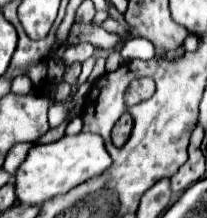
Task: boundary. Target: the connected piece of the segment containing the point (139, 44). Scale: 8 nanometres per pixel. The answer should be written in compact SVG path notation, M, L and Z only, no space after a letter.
M134 38L134 40L128 40L124 42L122 50L120 50L122 58L124 60L150 60L154 56L154 46L152 42L148 42L146 38Z

